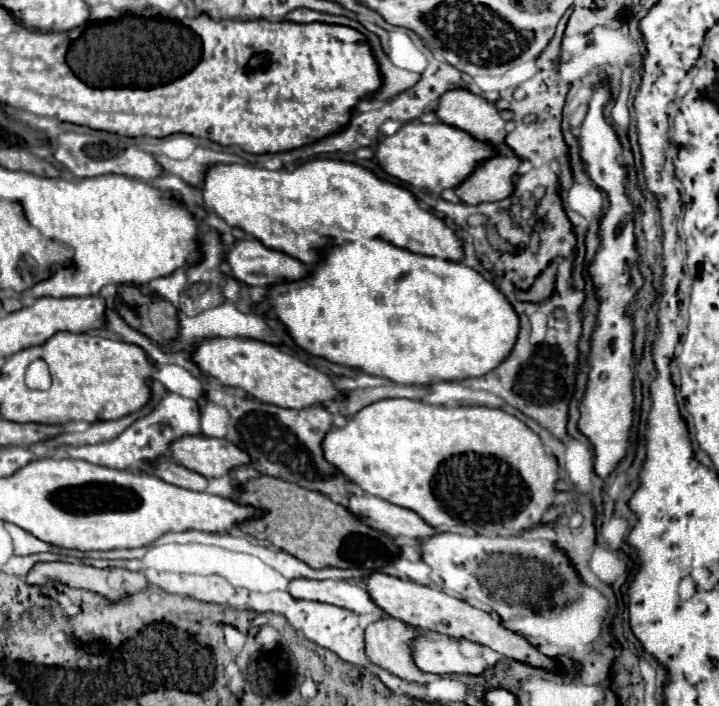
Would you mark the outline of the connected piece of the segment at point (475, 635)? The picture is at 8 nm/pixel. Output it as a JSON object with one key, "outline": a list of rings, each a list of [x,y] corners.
{"outline":[[[373,572],[367,578],[359,578],[357,582],[365,584],[371,600],[389,616],[399,618],[407,624],[413,624],[421,630],[429,630],[429,632],[439,632],[443,636],[451,636],[455,640],[471,640],[483,646],[489,646],[491,650],[499,652],[501,656],[519,660],[519,662],[527,662],[531,666],[541,666],[541,668],[553,668],[555,662],[549,656],[543,656],[535,650],[535,646],[531,646],[523,636],[513,634],[511,630],[503,628],[501,622],[497,618],[493,618],[489,612],[483,612],[459,598],[447,596],[441,590],[435,588],[427,588],[409,580],[401,580],[383,572]]]}

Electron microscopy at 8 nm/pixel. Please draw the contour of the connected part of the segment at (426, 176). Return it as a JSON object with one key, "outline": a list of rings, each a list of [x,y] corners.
{"outline":[[[407,122],[393,136],[381,136],[373,146],[373,158],[379,162],[381,170],[409,186],[429,188],[439,194],[445,188],[455,188],[463,178],[467,178],[483,160],[493,156],[495,150],[471,138],[467,132],[451,128],[447,124],[419,124]]]}

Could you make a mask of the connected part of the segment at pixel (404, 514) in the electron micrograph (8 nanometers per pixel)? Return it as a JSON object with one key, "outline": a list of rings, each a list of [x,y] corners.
{"outline":[[[349,494],[345,508],[355,514],[363,524],[387,532],[387,534],[403,534],[409,538],[431,536],[433,528],[427,526],[415,512],[391,504],[377,496],[367,494]]]}

